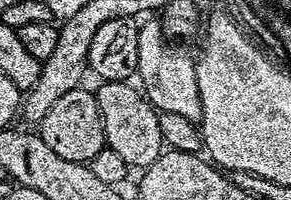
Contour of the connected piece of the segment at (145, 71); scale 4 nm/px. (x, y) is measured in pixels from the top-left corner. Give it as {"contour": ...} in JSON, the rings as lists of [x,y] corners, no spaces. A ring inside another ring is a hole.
{"contour":[[[159,22],[157,24],[144,23],[140,27],[138,83],[141,85],[143,95],[154,106],[156,112],[178,114],[189,118],[189,122],[199,124],[203,115],[201,114],[201,94],[197,90],[195,60],[187,57],[173,45],[167,44],[166,35],[168,33],[164,25]]]}

